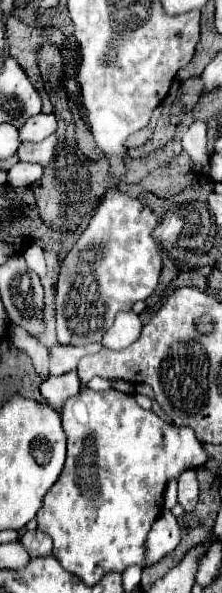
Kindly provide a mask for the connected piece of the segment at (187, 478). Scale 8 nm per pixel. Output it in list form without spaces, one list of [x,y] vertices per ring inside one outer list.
[[[195,469],[183,471],[177,483],[179,483],[179,503],[181,503],[183,509],[189,513],[189,511],[195,509],[197,497],[199,497],[199,483],[197,483],[197,473],[195,473]]]

